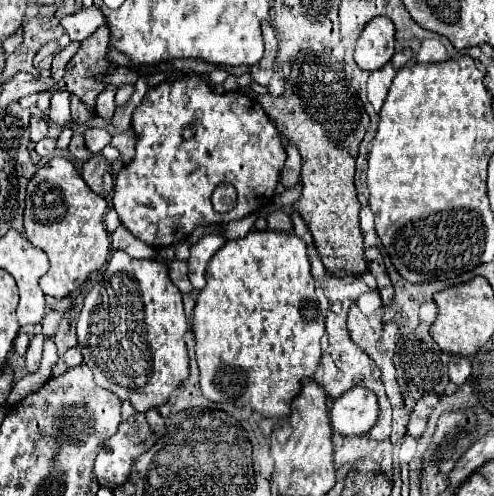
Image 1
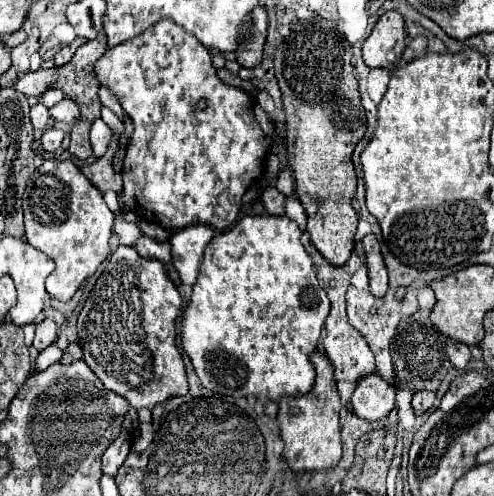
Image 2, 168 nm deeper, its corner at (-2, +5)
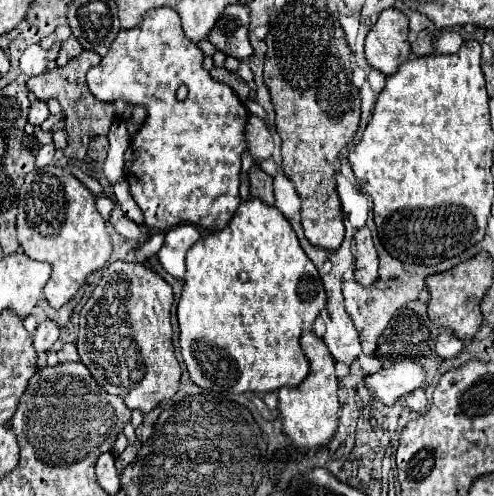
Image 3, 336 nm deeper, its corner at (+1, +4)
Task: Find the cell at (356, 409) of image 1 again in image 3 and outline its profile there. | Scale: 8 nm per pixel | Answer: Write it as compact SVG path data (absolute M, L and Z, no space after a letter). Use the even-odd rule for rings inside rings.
M410 360L398 362L390 368L382 368L372 376L366 376L364 384L378 402L394 406L398 398L424 386L424 368Z

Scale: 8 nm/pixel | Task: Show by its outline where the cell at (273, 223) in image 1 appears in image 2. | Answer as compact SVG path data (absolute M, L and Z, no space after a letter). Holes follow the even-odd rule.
M265 187L261 193L261 201L269 215L285 215L285 207L283 207L285 195L281 195L275 187Z

